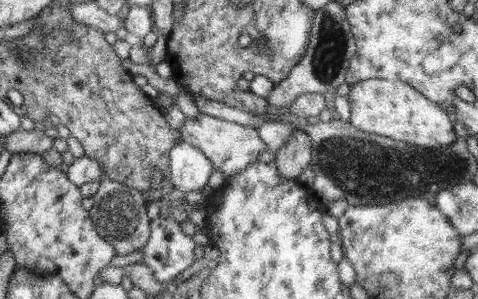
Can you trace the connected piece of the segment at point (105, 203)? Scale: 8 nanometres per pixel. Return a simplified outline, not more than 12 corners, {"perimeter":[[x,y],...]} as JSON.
{"perimeter":[[103,178],[88,210],[117,255],[147,244],[149,202]]}

